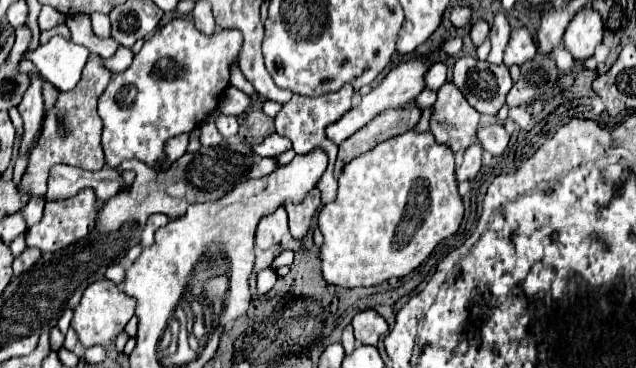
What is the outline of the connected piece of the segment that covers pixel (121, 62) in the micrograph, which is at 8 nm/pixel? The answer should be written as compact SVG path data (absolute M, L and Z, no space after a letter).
M120 46L112 58L104 60L104 64L108 66L108 70L112 70L112 72L116 74L116 72L122 72L124 68L128 68L128 66L132 64L132 58L134 58L134 52L132 52L132 48Z

